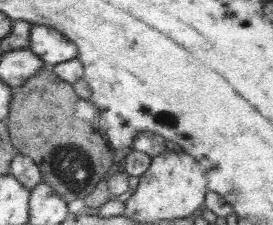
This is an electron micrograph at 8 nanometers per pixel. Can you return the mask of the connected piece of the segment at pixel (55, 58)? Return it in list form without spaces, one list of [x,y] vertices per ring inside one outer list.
[[[32,24],[30,50],[50,67],[78,57],[77,46],[59,30],[46,25]]]

